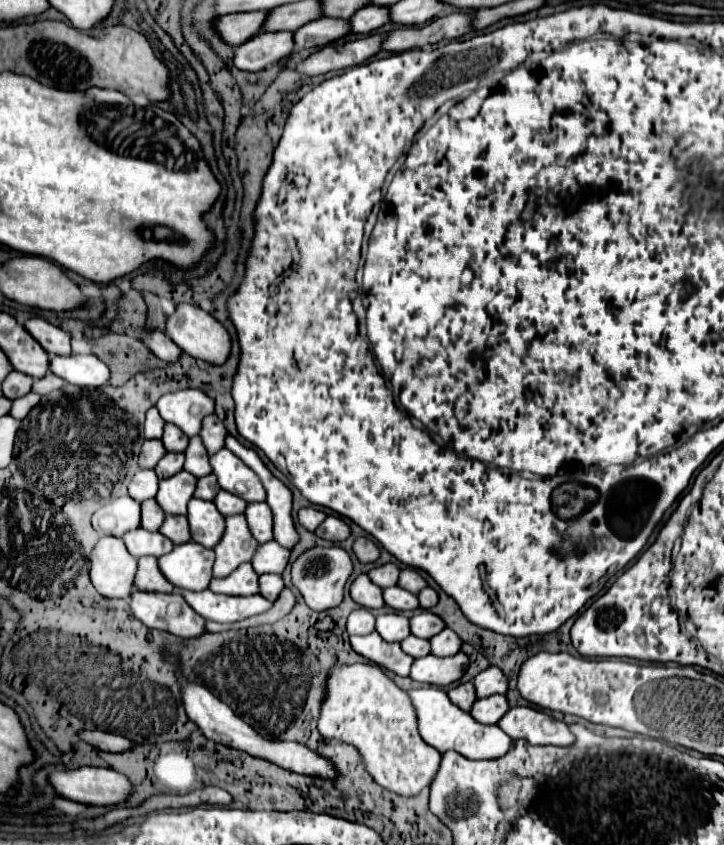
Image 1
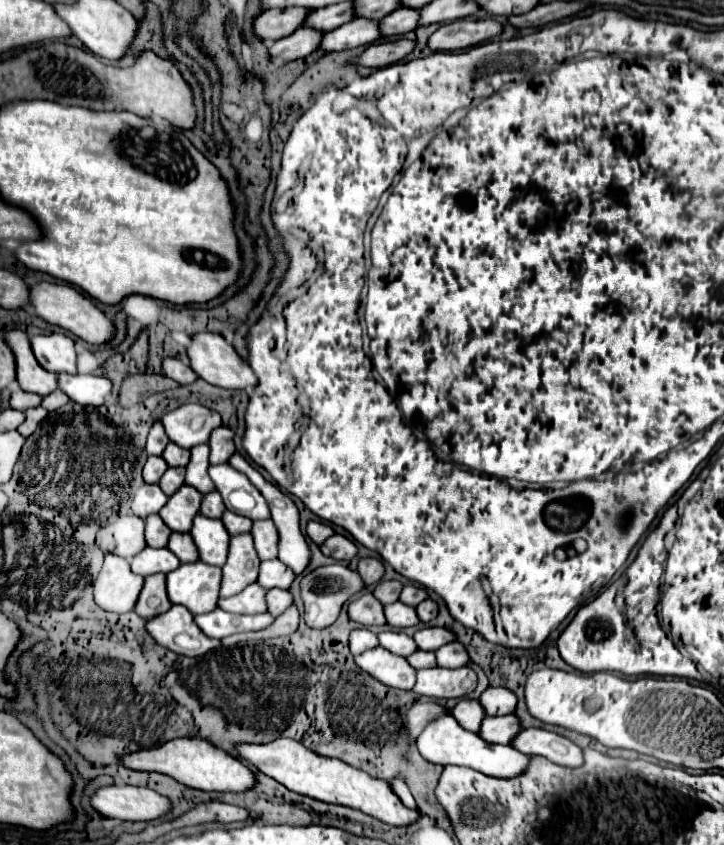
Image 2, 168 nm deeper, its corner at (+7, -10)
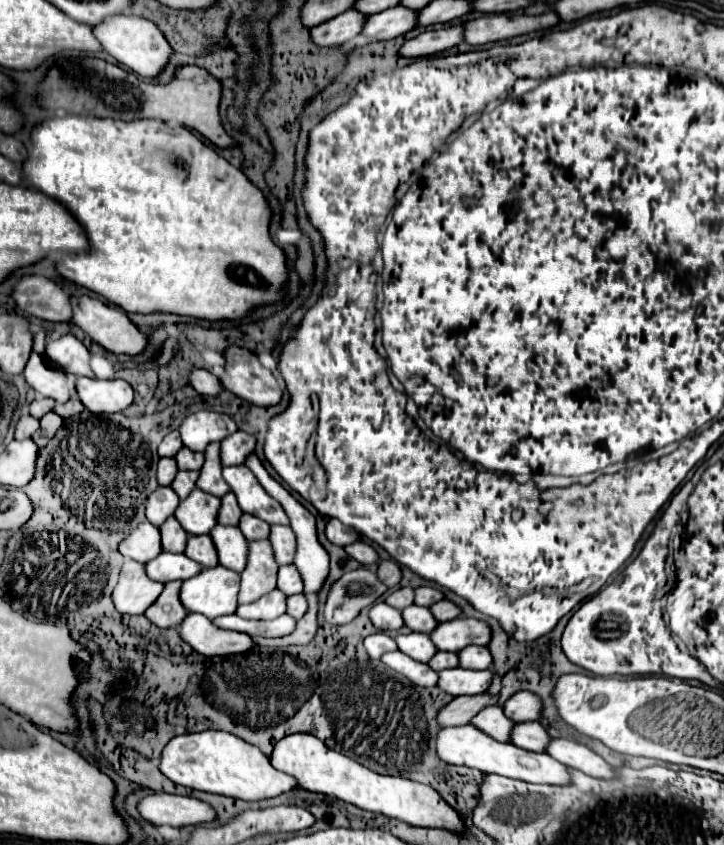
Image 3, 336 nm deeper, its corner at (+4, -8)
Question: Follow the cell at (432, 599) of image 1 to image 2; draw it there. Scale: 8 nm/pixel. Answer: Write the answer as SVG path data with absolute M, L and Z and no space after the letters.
M426 599L426 601L422 601L422 603L416 607L416 611L418 611L420 621L422 621L422 623L428 623L428 621L436 619L436 615L438 615L438 605L436 605L432 599Z

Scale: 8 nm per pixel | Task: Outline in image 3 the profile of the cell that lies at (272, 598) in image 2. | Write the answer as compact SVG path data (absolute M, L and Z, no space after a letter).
M289 595L287 597L287 615L291 617L303 617L303 613L307 611L307 601L303 595Z

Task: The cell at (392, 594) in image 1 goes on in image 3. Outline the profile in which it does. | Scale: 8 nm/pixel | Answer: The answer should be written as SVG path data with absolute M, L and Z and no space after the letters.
M409 605L401 611L403 623L411 629L411 631L421 631L421 633L429 633L437 621L433 619L431 611L427 607L417 607L417 605Z

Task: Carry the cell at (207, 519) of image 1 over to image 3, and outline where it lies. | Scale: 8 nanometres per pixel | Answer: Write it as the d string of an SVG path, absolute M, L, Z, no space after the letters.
M215 525L209 531L209 537L215 543L219 565L241 573L245 561L247 561L247 539L239 531L239 527L229 525Z

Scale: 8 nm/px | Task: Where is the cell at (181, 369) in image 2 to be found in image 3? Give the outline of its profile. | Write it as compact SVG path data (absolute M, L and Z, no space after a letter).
M193 369L189 373L189 385L201 395L215 395L223 389L219 387L219 379L207 369Z

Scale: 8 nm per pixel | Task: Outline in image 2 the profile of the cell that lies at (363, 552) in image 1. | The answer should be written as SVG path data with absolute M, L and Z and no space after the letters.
M360 559L358 573L366 585L376 585L384 577L384 565L378 559Z

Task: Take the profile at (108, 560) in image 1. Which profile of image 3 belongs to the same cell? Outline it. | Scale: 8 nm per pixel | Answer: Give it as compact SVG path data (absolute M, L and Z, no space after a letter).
M125 559L119 573L119 581L111 593L111 599L119 613L141 615L147 609L147 605L151 605L151 601L159 597L161 591L163 591L163 585L157 581L151 581L143 573L141 563L133 559Z

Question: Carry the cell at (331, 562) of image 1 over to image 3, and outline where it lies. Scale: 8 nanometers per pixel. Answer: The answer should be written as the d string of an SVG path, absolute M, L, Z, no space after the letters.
M359 567L341 575L329 589L323 607L323 617L331 625L345 625L355 619L365 607L371 607L387 587L375 577L373 571Z

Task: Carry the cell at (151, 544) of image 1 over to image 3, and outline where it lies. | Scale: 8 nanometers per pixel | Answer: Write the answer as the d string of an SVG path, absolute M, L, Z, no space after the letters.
M167 551L159 553L155 559L145 563L147 577L151 577L153 581L159 581L159 583L167 583L173 579L185 581L187 577L199 573L199 569L201 569L201 565L191 561L183 553L167 553Z

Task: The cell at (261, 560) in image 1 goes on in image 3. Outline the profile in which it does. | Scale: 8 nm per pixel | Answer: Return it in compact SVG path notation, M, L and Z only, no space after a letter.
M283 565L283 567L279 567L277 587L279 587L285 595L303 593L303 581L301 581L299 571L295 569L295 565Z

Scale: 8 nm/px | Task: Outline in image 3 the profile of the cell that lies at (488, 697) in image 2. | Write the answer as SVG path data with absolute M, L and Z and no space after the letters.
M517 691L505 701L503 713L515 723L517 721L535 721L541 717L541 701L539 701L539 697L535 697L529 691Z

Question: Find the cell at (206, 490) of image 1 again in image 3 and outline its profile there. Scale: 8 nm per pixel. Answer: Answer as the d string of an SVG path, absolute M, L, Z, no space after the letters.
M229 491L227 495L221 497L221 507L219 507L219 515L217 515L217 523L221 525L237 525L239 517L241 517L241 509L235 501L235 495Z

